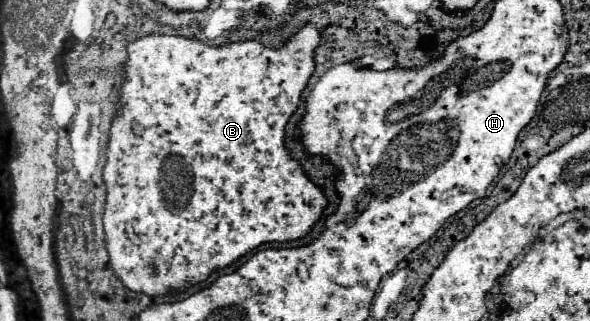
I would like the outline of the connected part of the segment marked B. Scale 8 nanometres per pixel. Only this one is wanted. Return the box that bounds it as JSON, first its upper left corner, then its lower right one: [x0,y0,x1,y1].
[104,24,326,296]

